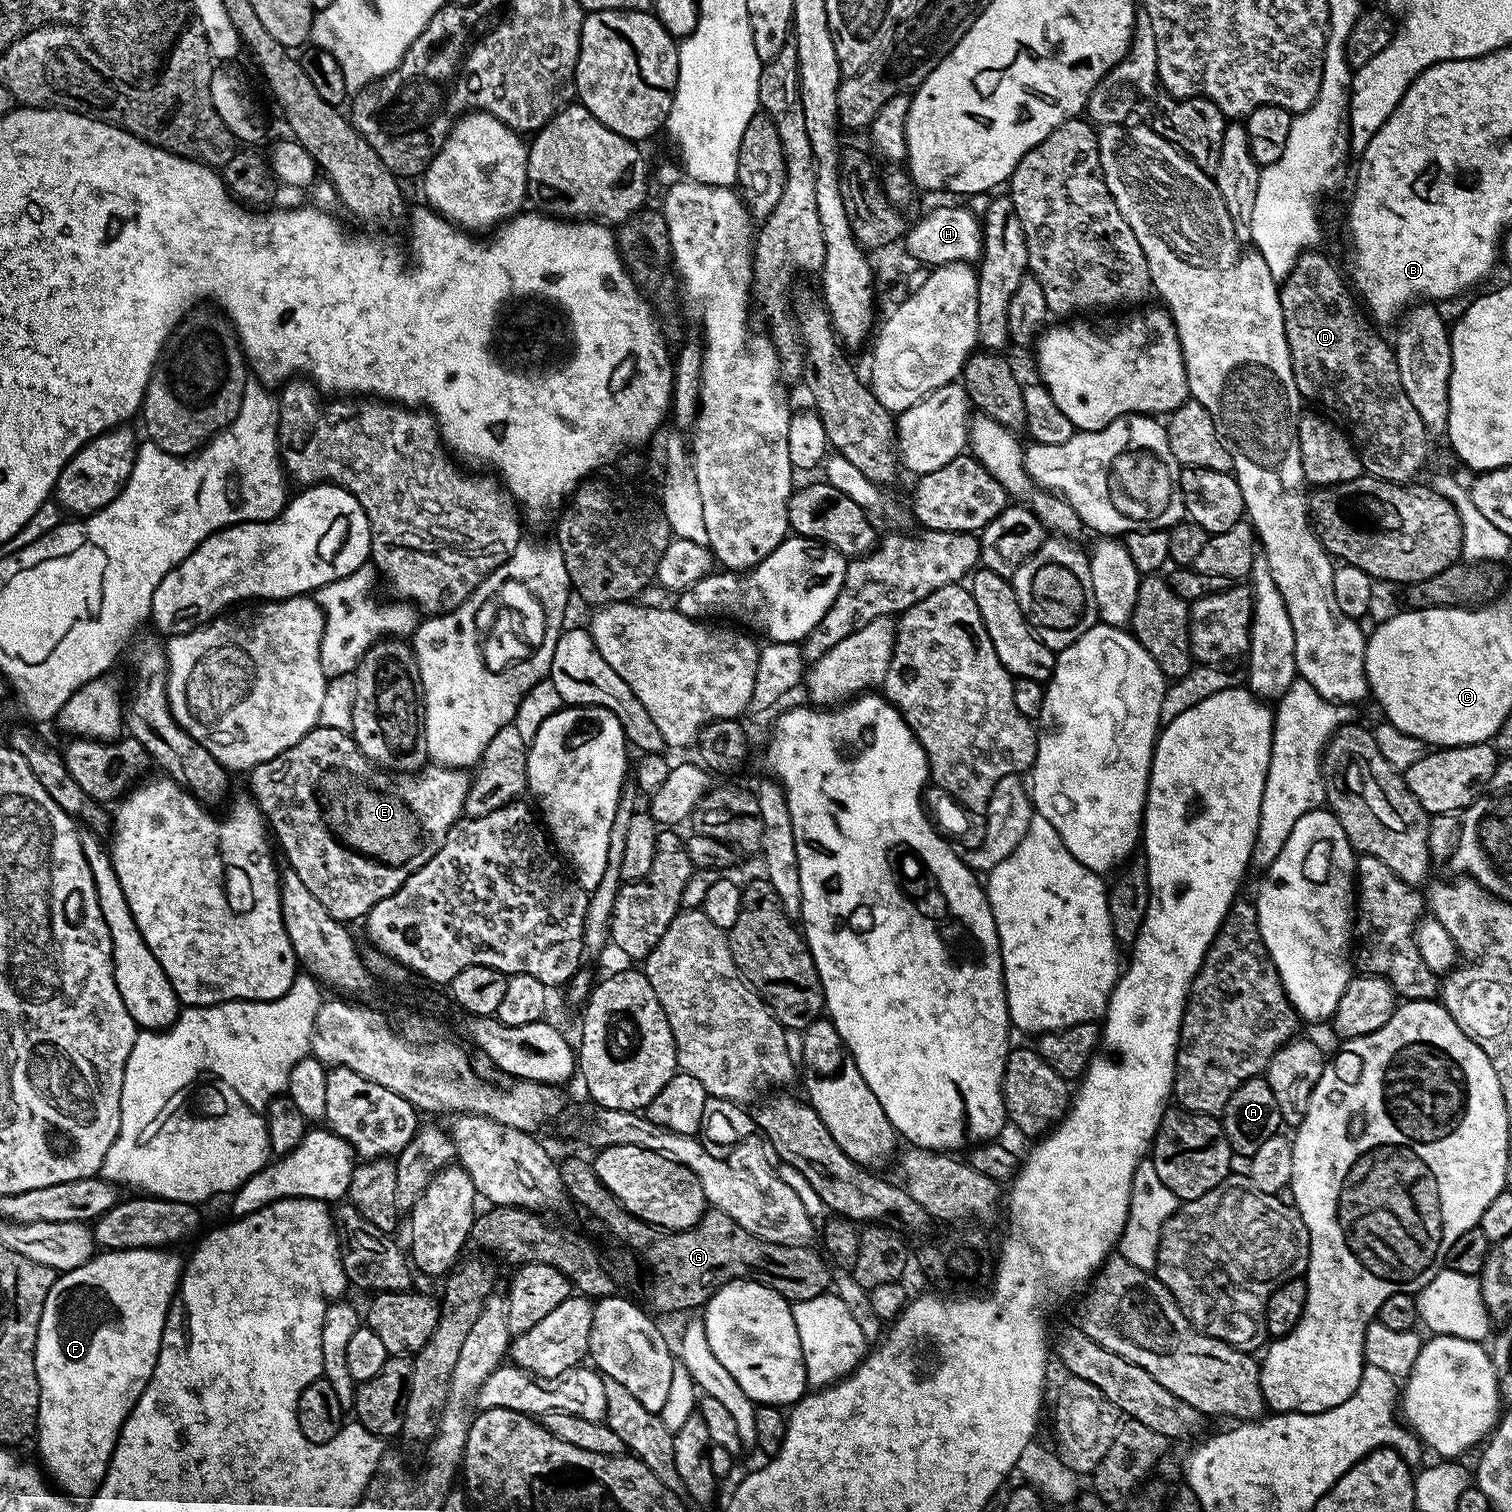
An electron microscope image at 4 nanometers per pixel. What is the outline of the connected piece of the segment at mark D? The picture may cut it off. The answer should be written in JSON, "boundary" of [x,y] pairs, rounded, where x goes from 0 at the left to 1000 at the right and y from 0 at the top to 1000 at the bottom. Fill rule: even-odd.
{"boundary":[[[866,165],[858,171],[854,180],[849,184],[846,191],[851,226],[854,235],[856,253],[860,263],[863,265],[871,265],[879,270],[878,272],[890,284],[904,314],[918,317],[921,320],[931,321],[936,318],[934,317],[938,313],[939,309],[944,302],[944,282],[940,279],[940,276],[938,276],[935,266],[930,263],[930,258],[927,258],[927,250],[925,247],[921,228],[919,226],[917,228],[909,220],[911,218],[898,203],[890,183],[889,185],[886,183],[886,179],[873,165]]]}

